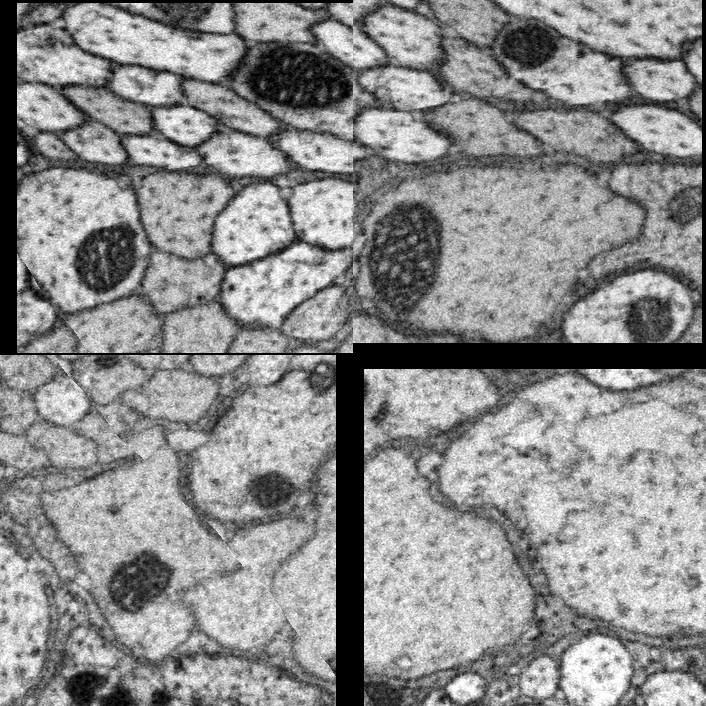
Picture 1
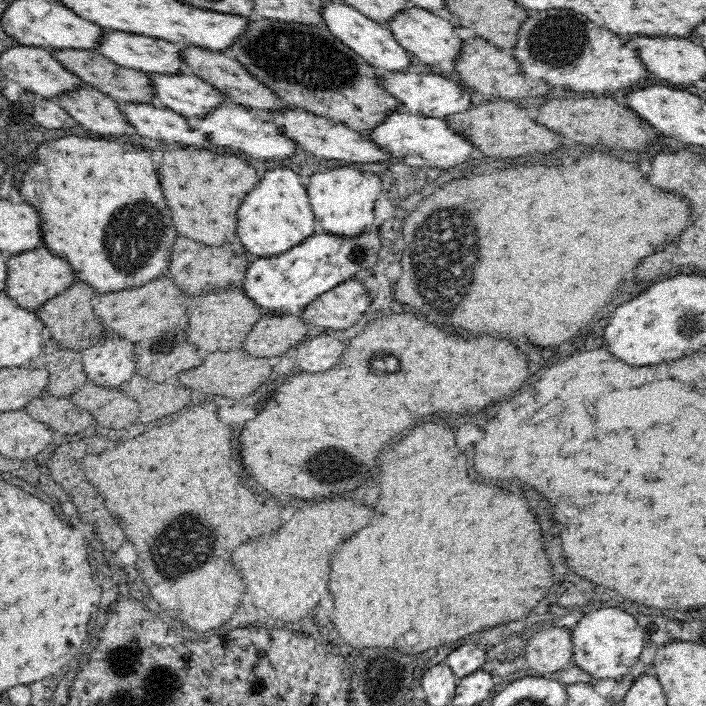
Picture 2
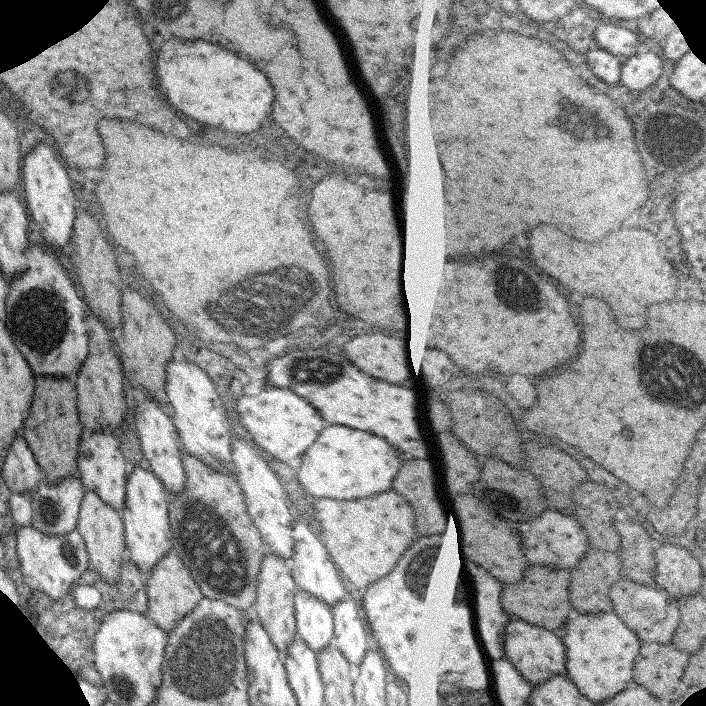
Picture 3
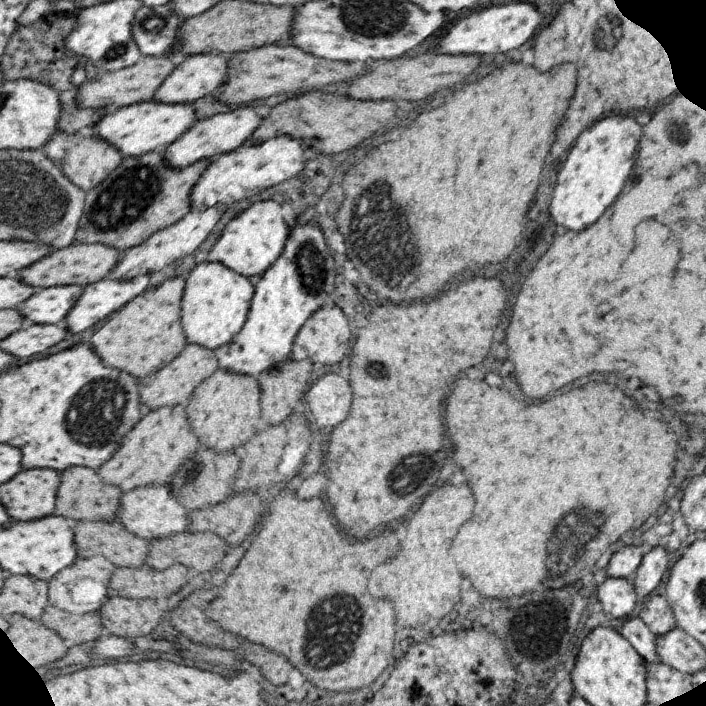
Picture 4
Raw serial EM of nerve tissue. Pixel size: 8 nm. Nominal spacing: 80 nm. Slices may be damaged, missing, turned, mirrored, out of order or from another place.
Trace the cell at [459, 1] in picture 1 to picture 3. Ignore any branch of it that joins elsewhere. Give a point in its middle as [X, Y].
[51, 429]

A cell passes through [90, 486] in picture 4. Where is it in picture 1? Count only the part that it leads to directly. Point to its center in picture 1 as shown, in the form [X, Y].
[23, 368]

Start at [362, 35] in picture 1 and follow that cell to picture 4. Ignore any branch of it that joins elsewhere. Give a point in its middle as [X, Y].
[136, 128]

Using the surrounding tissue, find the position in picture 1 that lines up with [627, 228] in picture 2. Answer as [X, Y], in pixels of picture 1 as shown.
[585, 227]

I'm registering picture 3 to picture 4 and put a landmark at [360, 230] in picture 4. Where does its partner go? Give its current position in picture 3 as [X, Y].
[255, 322]

